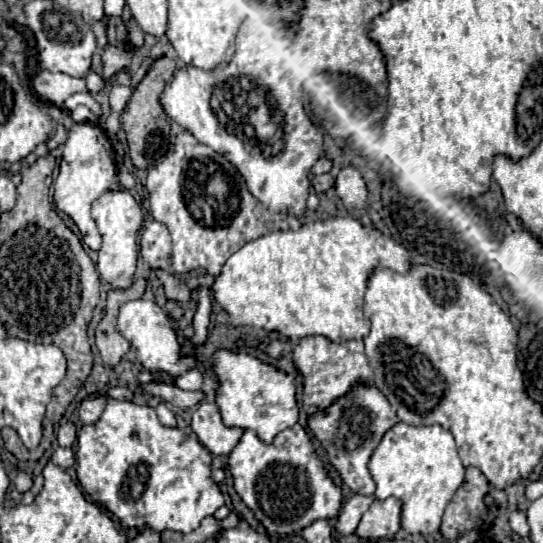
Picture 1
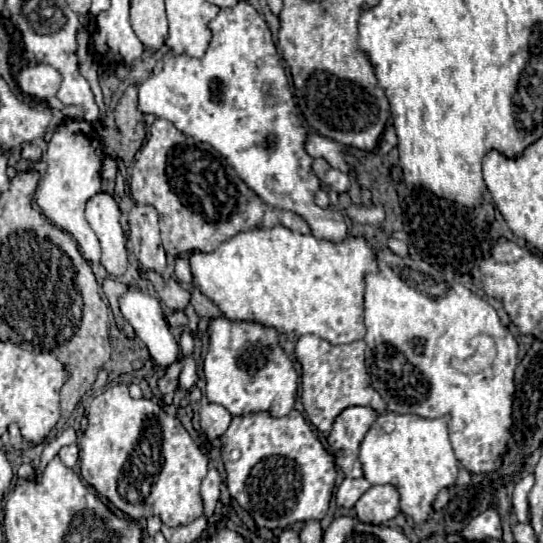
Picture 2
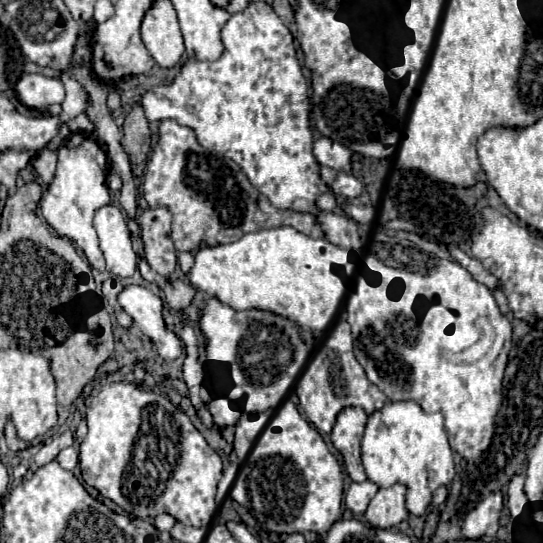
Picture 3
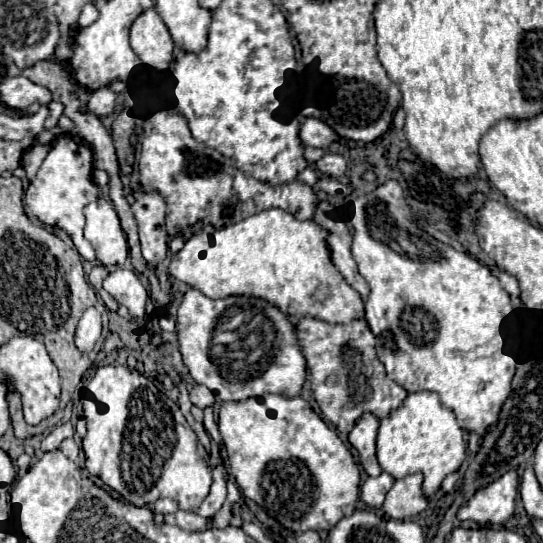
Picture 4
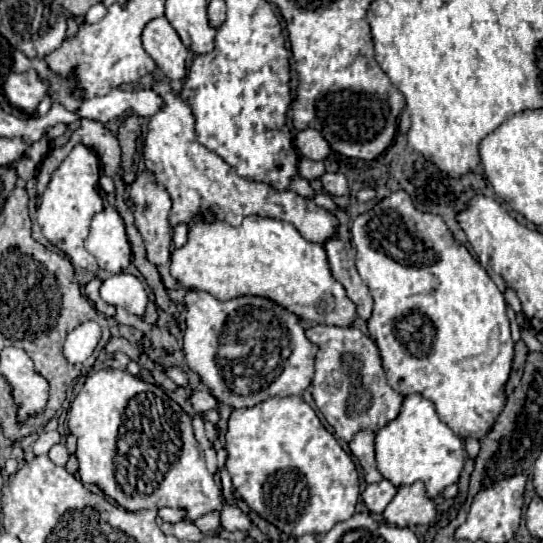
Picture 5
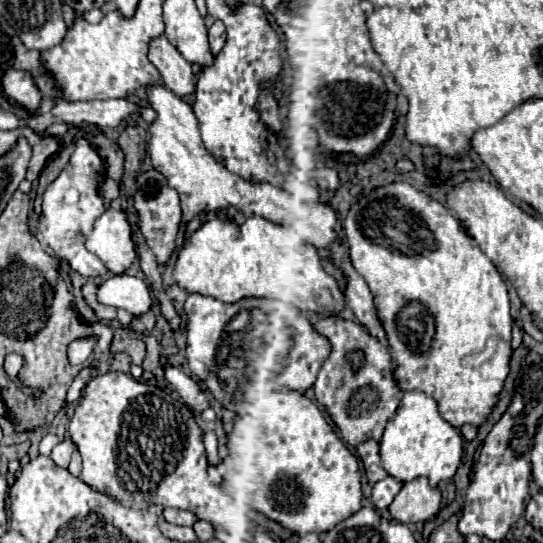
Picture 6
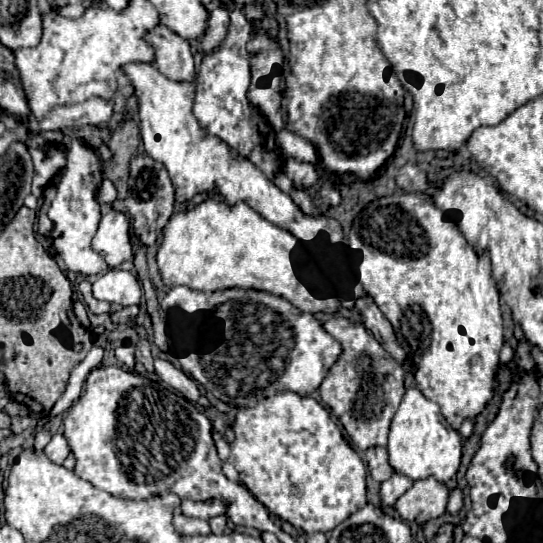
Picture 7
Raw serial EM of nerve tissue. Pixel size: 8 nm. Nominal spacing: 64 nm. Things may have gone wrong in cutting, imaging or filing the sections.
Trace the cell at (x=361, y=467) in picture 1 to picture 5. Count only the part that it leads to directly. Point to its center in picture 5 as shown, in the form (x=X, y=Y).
(x=363, y=445)

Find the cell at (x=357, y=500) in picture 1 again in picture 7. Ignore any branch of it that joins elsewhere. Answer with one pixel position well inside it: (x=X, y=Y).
(x=390, y=491)

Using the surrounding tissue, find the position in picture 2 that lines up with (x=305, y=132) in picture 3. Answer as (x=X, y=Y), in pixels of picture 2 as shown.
(x=290, y=125)

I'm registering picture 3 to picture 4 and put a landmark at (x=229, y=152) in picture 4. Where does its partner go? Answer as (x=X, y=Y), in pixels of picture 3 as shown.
(x=236, y=161)

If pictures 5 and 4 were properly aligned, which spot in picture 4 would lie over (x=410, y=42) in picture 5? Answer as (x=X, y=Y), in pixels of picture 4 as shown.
(x=408, y=37)

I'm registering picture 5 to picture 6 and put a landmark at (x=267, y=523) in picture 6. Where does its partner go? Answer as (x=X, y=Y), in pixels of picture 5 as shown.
(x=267, y=527)

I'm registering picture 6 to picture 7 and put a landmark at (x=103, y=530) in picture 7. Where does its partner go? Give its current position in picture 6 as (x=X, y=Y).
(x=104, y=535)

